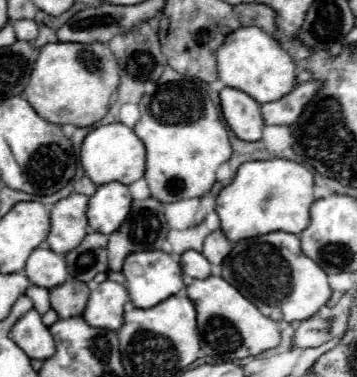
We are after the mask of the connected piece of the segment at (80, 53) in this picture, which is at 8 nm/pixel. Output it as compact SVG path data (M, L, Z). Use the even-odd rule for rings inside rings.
M46 44L40 50L30 84L24 90L30 106L44 120L64 126L92 126L100 122L110 106L110 96L118 88L118 62L106 44Z

